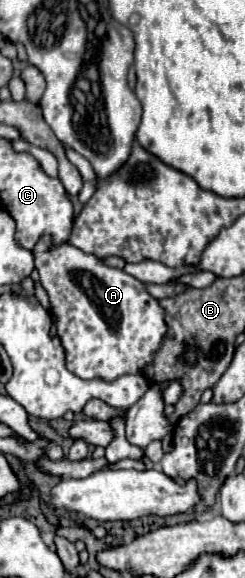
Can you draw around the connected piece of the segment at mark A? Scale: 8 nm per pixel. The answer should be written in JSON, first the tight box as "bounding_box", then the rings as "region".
{"bounding_box":[32,239,168,381],"region":[[[38,239],[32,255],[34,265],[40,273],[40,283],[50,299],[48,313],[54,319],[58,337],[66,351],[68,371],[86,381],[90,379],[114,381],[120,375],[144,375],[144,369],[150,363],[154,363],[154,353],[160,351],[162,341],[166,339],[168,333],[166,311],[160,305],[160,301],[148,293],[146,285],[136,277],[128,275],[126,271],[106,265],[104,259],[78,251],[78,247],[70,245],[68,241],[54,247],[50,239]]]}

